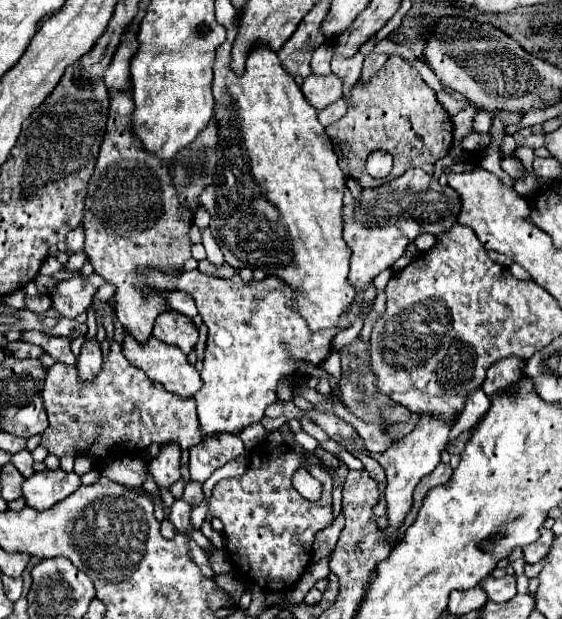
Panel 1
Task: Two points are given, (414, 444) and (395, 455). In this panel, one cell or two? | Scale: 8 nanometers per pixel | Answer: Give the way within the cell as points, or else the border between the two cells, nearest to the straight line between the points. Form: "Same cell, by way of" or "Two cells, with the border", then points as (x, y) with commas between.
Same cell, by way of (405, 449)

